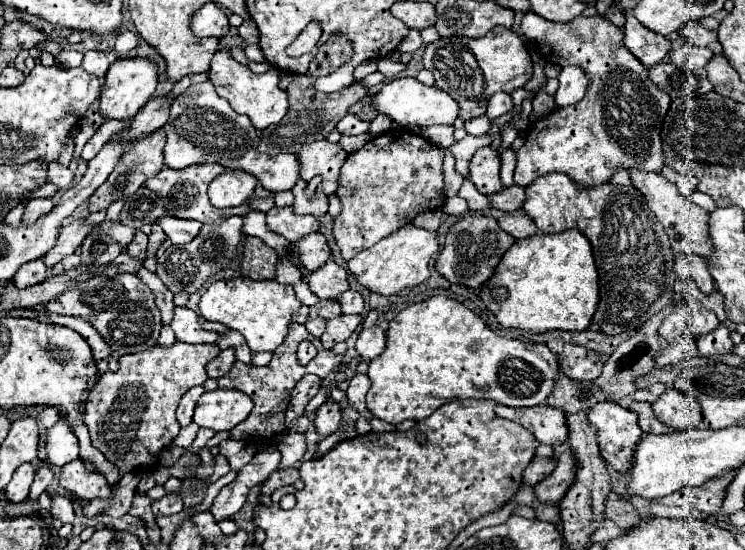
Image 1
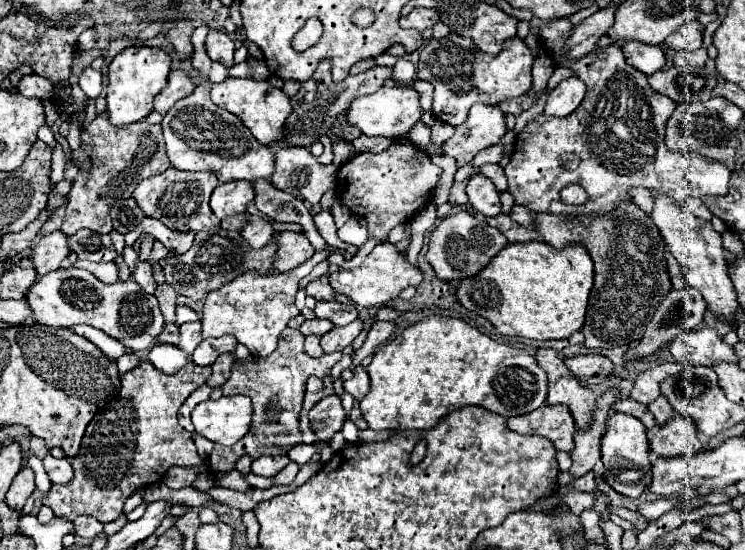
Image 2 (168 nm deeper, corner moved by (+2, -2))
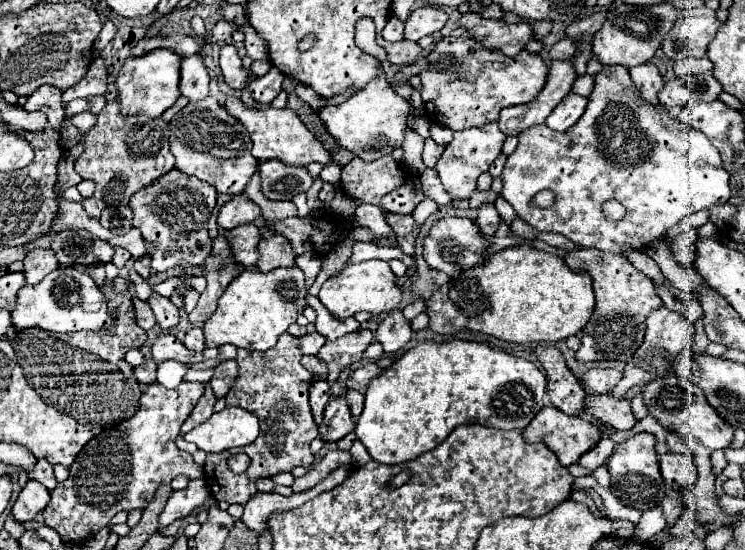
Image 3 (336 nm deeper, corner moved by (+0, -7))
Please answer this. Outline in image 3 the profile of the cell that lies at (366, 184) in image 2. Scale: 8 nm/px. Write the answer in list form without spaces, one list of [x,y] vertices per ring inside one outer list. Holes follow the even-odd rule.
[[[384,154],[374,162],[364,162],[356,156],[342,168],[340,188],[354,200],[382,208],[382,198],[406,184],[408,178],[410,174],[392,158],[392,154]]]

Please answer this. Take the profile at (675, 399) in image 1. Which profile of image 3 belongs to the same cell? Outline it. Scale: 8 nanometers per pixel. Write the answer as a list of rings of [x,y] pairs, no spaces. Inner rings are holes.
[[[666,452],[660,456],[660,472],[666,484],[672,488],[694,486],[696,484],[696,466],[686,454]]]

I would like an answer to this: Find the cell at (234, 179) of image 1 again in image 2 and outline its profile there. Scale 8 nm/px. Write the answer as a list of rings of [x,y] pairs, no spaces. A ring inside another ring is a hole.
[[[234,181],[226,185],[218,185],[216,191],[212,193],[210,207],[218,219],[246,213],[246,207],[254,199],[252,195],[252,183],[244,181]]]

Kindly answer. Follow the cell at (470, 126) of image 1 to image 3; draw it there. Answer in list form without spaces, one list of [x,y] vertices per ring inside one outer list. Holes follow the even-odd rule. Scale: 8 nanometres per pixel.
[[[490,122],[480,128],[466,128],[462,132],[454,132],[454,140],[446,146],[442,158],[436,164],[438,176],[452,198],[470,198],[478,176],[486,172],[490,164],[502,154],[504,140],[506,136],[500,132],[498,122]]]

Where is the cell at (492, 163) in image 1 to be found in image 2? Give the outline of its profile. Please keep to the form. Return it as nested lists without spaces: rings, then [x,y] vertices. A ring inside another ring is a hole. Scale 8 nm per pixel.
[[[476,175],[470,179],[468,183],[468,203],[480,211],[486,217],[496,217],[500,213],[500,197],[494,189],[494,185],[490,183],[490,179],[486,179],[484,175]]]

